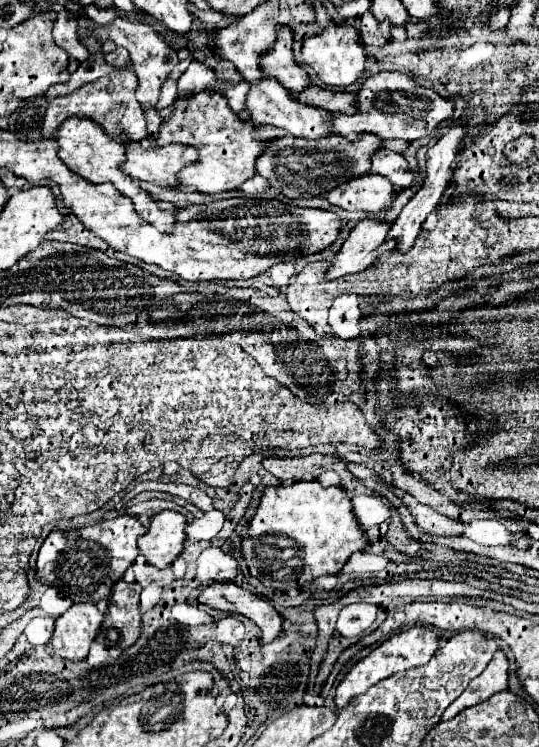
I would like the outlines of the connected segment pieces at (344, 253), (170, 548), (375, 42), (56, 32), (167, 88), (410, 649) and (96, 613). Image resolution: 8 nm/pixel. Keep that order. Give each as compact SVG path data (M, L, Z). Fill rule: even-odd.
M362 220L346 238L344 246L326 270L326 280L338 280L346 274L364 272L380 254L394 248L394 240L386 240L392 224L380 220Z
M164 510L150 518L148 532L138 538L138 548L156 568L166 568L182 552L186 540L186 518L178 512Z
M370 12L360 18L360 38L364 46L384 46L390 40L390 22L378 22Z
M55 3L50 6L56 12L56 20L52 35L58 46L66 50L69 57L76 58L79 62L86 62L90 53L77 39L77 23L76 17L70 15L66 8Z
M168 80L162 90L160 90L160 102L158 102L158 110L162 108L168 108L174 100L176 100L176 94L178 94L178 88L176 88L176 82L174 80Z
M416 626L406 632L390 636L378 648L374 648L366 658L362 658L358 664L354 664L354 668L344 676L344 680L336 688L336 706L344 708L350 702L350 698L364 694L370 686L378 684L380 680L384 680L396 672L404 672L404 670L426 664L434 656L436 650L438 650L438 634L426 626L422 626L422 628Z
M74 604L58 620L48 648L64 660L84 660L102 624L102 612L94 604Z

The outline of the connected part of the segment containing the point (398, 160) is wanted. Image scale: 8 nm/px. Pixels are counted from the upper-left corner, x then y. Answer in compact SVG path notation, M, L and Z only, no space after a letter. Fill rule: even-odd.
M380 150L372 158L372 172L386 176L398 190L414 186L414 172L410 170L406 158L392 150Z

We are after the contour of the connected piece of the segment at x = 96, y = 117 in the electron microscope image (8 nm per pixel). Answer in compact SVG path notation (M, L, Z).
M114 68L108 76L96 80L94 84L84 84L82 88L78 88L76 92L68 94L68 96L58 96L56 100L50 102L50 106L46 110L42 138L52 140L52 134L56 134L60 122L64 122L64 118L72 118L72 116L92 118L96 124L104 126L104 132L110 138L116 138L122 144L124 142L140 142L140 140L148 138L144 110L134 96L136 88L138 88L138 76L134 74L134 70Z

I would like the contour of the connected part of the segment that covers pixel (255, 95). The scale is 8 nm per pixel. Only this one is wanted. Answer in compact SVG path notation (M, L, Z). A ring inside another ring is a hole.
M264 78L260 84L252 86L246 108L252 112L252 122L256 126L268 124L268 126L284 128L294 138L324 138L324 136L334 134L332 126L328 126L328 122L332 120L332 114L328 114L328 110L300 104L280 82L272 80L272 78Z

